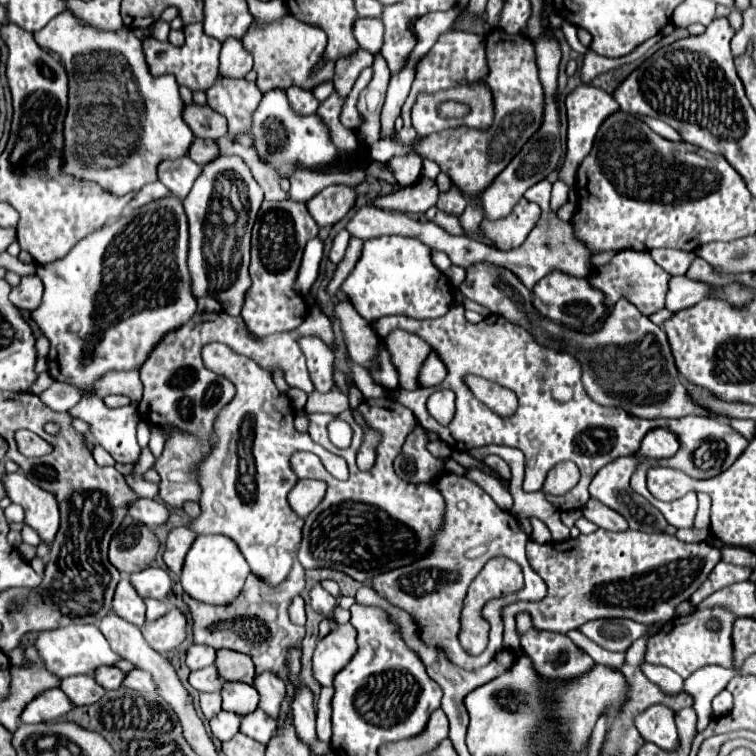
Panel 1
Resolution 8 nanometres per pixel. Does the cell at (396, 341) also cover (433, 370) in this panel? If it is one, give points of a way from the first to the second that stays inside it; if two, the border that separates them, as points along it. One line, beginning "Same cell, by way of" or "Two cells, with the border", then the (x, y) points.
Two cells, with the border (420, 387), (419, 374), (421, 373), (425, 360), (427, 360), (427, 358), (431, 355), (432, 351)

